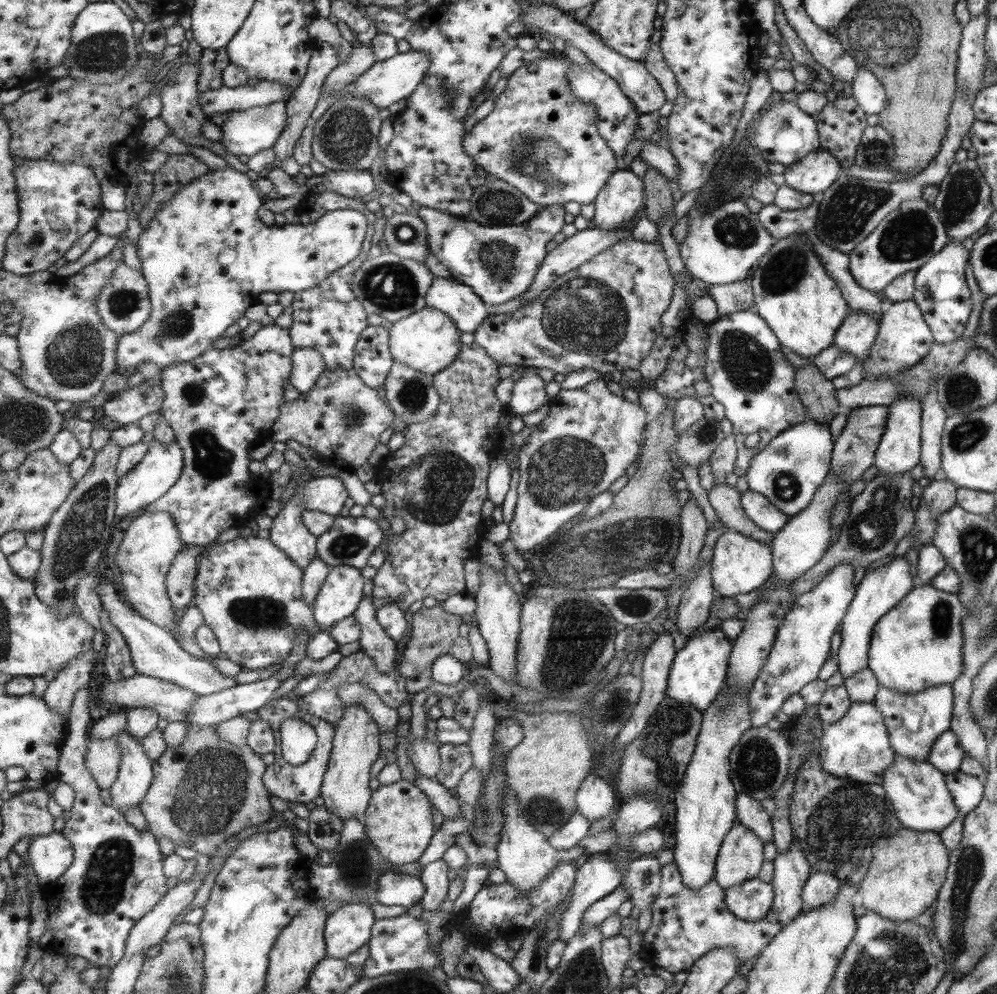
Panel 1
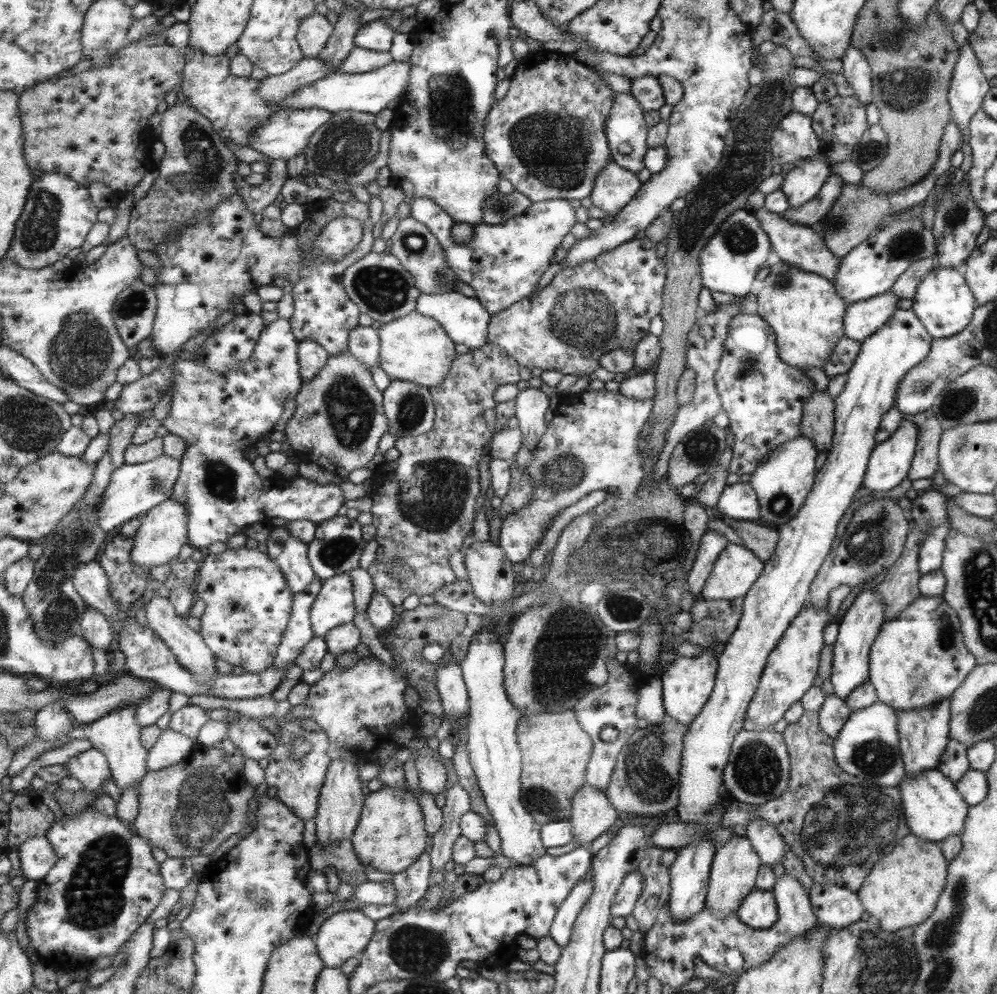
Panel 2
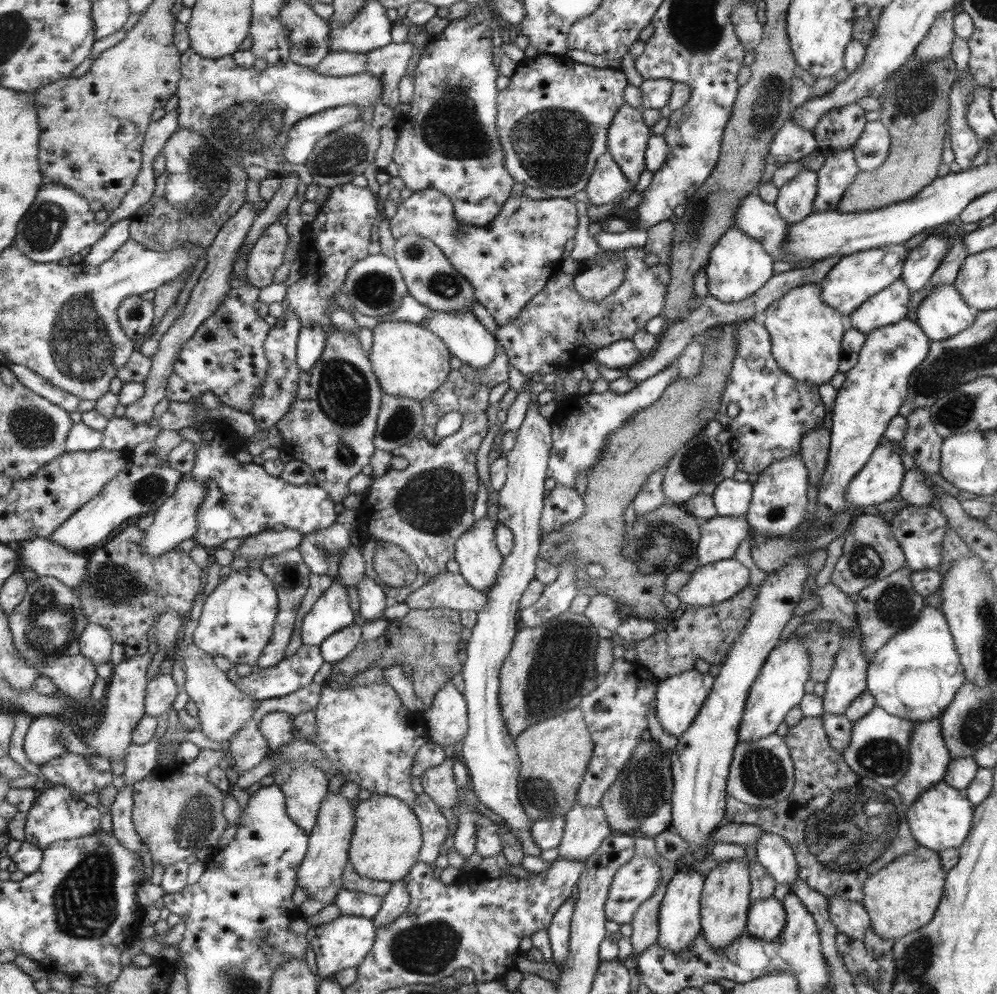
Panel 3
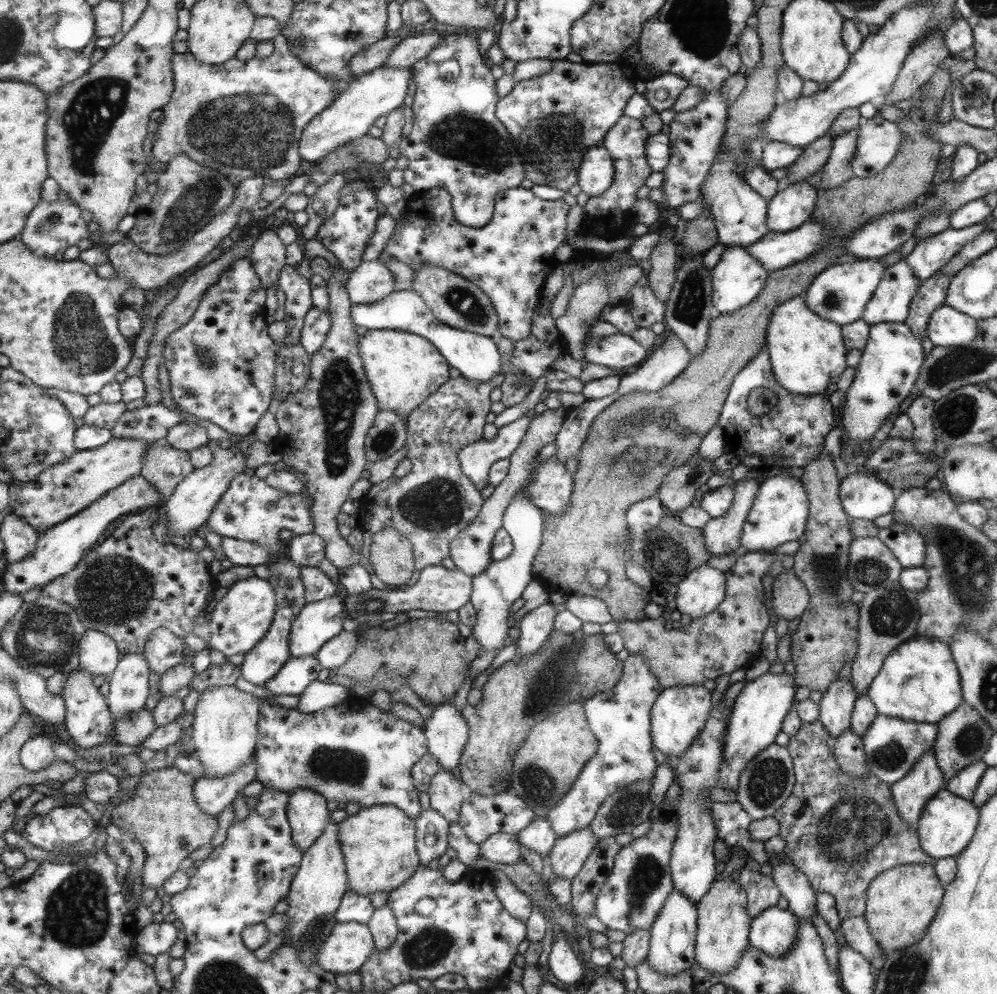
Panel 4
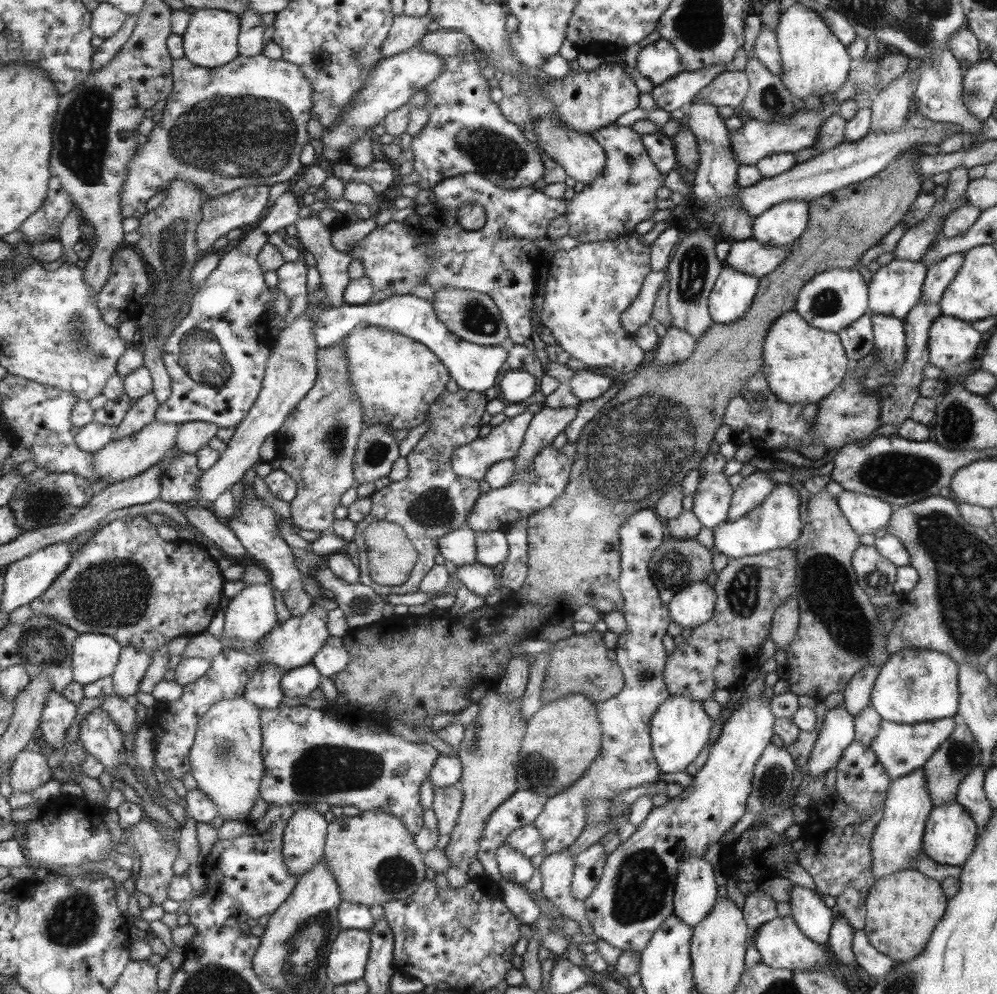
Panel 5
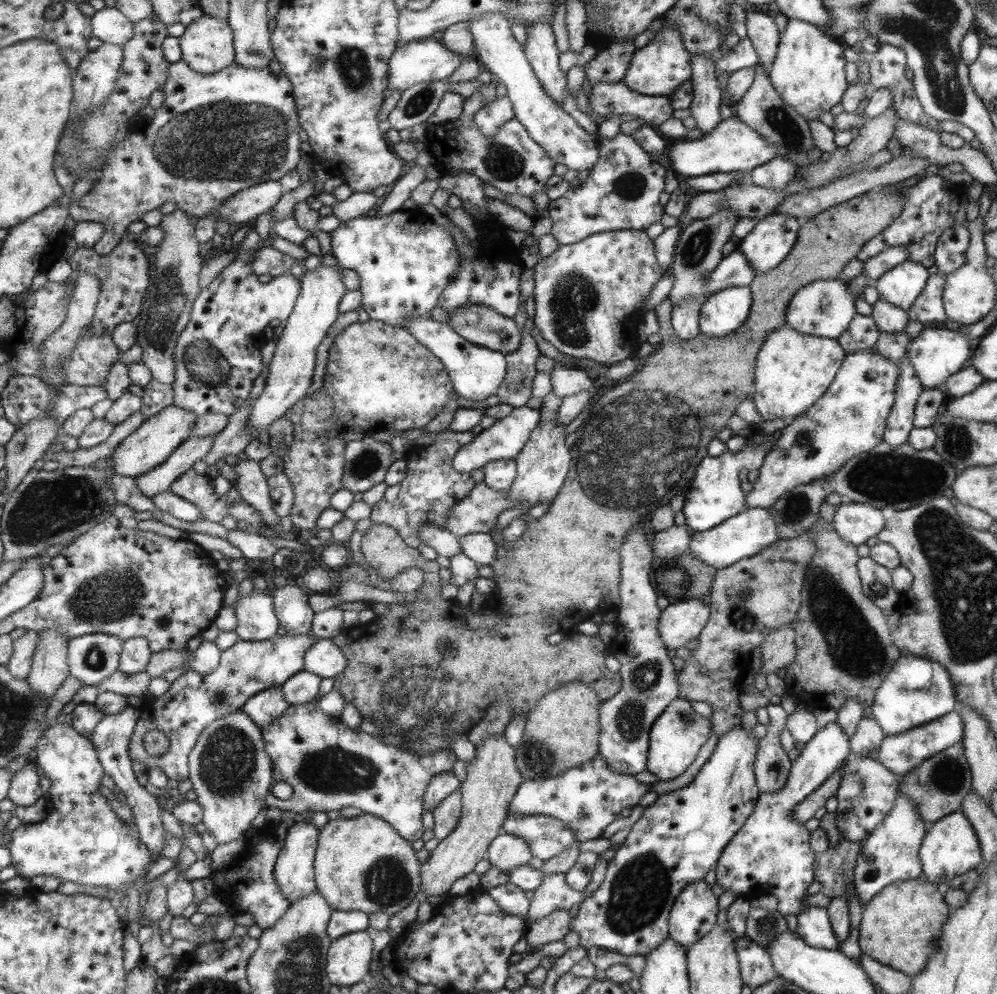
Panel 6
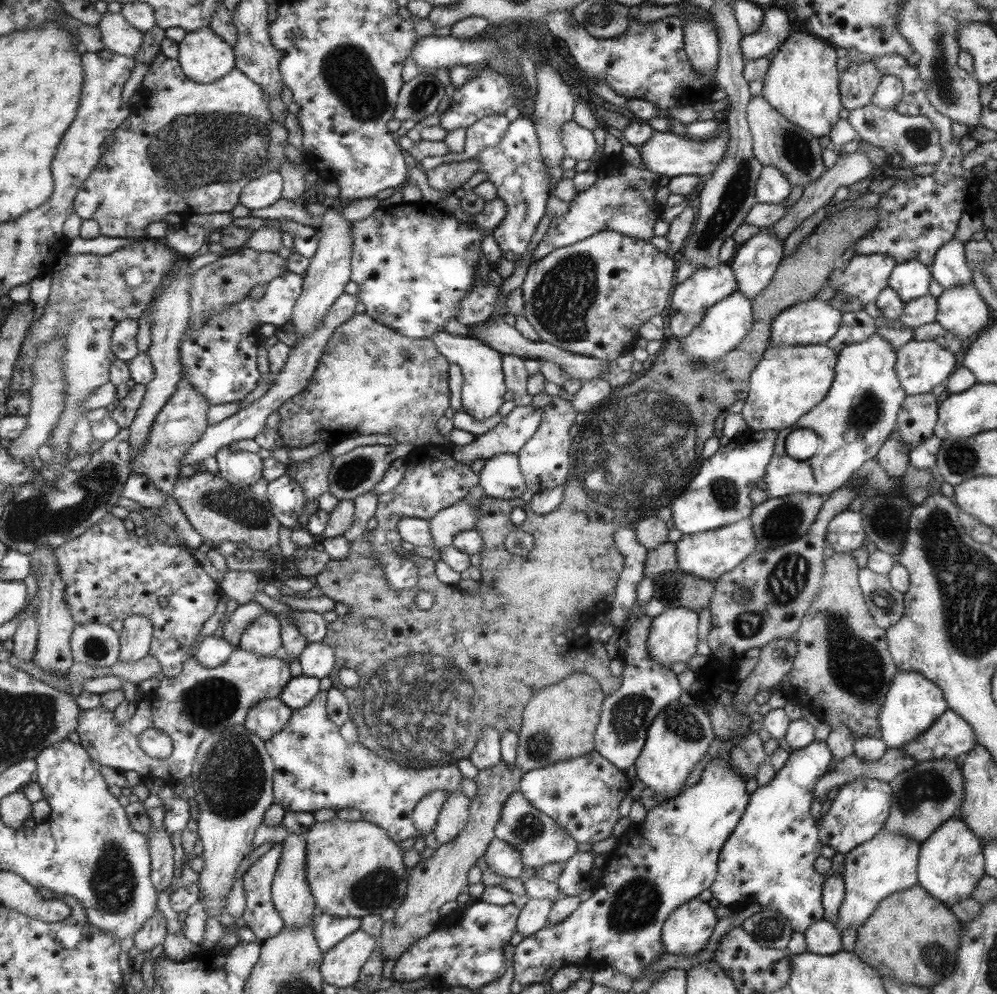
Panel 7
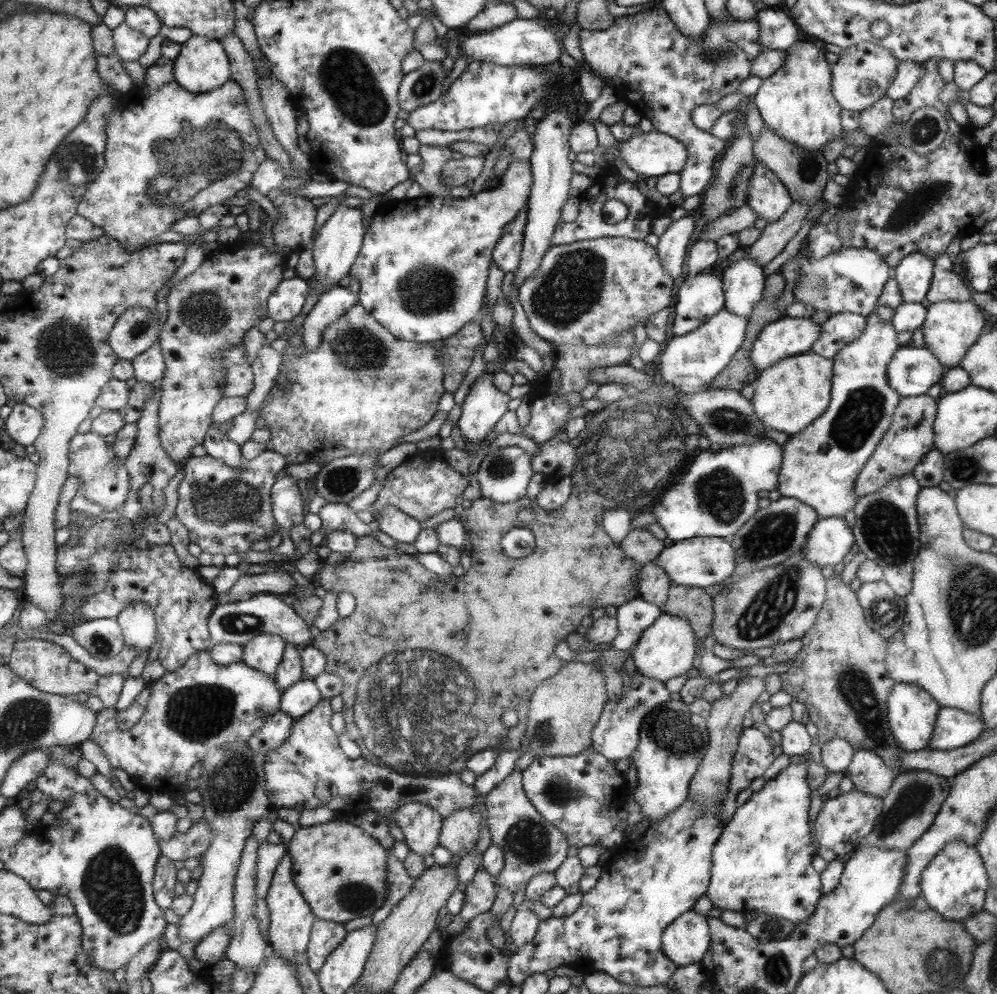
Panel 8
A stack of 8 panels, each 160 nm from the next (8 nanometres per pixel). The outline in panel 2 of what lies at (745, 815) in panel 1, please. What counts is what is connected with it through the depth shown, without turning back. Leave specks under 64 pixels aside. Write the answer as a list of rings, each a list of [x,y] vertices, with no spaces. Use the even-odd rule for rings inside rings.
[[[754,816],[746,826],[745,837],[760,857],[760,866],[773,866],[782,862],[784,846],[781,835],[772,824]]]

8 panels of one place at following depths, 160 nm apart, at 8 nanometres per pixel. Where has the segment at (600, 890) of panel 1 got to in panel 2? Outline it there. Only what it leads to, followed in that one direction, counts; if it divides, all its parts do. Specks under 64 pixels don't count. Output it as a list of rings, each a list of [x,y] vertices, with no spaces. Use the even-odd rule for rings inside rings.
[[[592,877],[587,881],[579,882],[571,891],[569,898],[561,905],[552,924],[550,935],[562,948],[569,945],[575,921],[578,914],[583,910],[584,904],[589,900],[593,887]]]

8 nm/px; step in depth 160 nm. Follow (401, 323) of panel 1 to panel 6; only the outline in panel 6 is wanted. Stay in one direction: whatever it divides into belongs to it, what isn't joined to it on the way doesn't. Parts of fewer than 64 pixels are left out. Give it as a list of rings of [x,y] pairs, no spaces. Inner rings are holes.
[[[371,318],[368,321],[352,323],[333,340],[321,387],[334,402],[333,416],[338,428],[345,431],[349,428],[362,428],[370,432],[395,429],[400,433],[414,428],[425,428],[441,414],[441,410],[457,393],[445,363],[411,331],[373,321]]]

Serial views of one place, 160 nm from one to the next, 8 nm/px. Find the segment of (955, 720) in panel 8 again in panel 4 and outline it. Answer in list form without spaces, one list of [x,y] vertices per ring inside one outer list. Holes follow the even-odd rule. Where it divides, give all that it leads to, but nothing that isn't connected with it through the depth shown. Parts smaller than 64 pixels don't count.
[[[878,714],[861,734],[864,743],[868,774],[876,776],[882,783],[892,785],[911,772],[911,768],[927,751],[933,749],[938,734],[938,726],[933,723],[905,721]]]

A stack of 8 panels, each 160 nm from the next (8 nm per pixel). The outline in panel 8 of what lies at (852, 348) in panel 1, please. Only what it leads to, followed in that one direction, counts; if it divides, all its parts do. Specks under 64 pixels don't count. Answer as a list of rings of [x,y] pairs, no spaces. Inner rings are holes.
[[[912,252],[904,256],[895,270],[891,271],[904,302],[919,303],[927,297],[932,284],[933,265],[932,258]]]

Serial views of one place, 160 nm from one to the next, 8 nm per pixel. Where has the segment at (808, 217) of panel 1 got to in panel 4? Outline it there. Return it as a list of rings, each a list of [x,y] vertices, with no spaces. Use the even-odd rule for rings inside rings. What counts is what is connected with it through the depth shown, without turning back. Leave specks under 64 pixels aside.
[[[857,129],[841,134],[832,140],[829,158],[820,171],[819,189],[830,189],[835,185],[851,178],[851,158],[856,147]]]

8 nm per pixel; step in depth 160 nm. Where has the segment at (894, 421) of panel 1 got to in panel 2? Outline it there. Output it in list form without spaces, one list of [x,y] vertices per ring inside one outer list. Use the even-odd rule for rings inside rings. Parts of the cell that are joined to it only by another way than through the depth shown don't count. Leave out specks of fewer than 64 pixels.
[[[912,417],[902,419],[900,428],[887,441],[877,444],[871,452],[863,485],[873,494],[895,488],[907,475],[911,456],[915,456],[918,439]]]

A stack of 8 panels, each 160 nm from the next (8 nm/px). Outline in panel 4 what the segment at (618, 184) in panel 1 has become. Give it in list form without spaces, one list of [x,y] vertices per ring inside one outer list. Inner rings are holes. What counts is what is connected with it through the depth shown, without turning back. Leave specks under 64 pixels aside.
[[[602,145],[592,146],[583,154],[578,185],[590,197],[596,197],[612,184],[615,167],[612,155]]]

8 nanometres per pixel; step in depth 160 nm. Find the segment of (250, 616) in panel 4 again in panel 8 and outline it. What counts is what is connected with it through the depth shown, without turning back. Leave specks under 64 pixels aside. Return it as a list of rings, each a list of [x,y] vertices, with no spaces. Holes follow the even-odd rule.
[[[260,634],[244,645],[242,661],[255,670],[268,674],[269,678],[276,678],[288,645],[278,634]]]

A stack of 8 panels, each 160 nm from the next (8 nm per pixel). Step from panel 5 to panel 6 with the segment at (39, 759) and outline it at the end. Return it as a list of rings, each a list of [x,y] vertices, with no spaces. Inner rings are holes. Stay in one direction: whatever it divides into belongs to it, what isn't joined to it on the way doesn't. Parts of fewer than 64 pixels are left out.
[[[29,762],[17,771],[16,777],[13,778],[8,799],[16,807],[33,806],[44,794],[41,790],[41,784],[39,784],[40,775],[41,771],[38,766]]]

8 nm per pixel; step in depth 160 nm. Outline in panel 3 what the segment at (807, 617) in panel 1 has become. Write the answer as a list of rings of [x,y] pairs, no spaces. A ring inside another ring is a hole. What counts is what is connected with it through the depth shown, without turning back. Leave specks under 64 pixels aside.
[[[790,634],[786,641],[772,649],[748,690],[744,714],[736,734],[737,742],[753,742],[775,733],[777,726],[784,722],[787,712],[798,706],[804,696],[803,683],[808,679],[809,665],[802,638],[793,639]]]

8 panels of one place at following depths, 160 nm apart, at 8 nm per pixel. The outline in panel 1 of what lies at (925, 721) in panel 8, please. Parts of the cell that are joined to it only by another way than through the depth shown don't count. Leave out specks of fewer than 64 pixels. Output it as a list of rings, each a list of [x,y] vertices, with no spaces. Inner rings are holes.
[[[915,584],[901,601],[889,610],[874,626],[873,637],[868,650],[867,668],[873,673],[878,686],[895,692],[921,692],[940,684],[953,685],[964,672],[961,619],[964,618],[963,607],[956,594],[935,590],[930,584]]]

